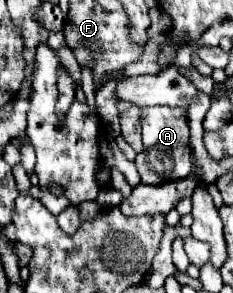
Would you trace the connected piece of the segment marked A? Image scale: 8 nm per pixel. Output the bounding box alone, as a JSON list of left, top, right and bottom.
[136,106,192,184]

